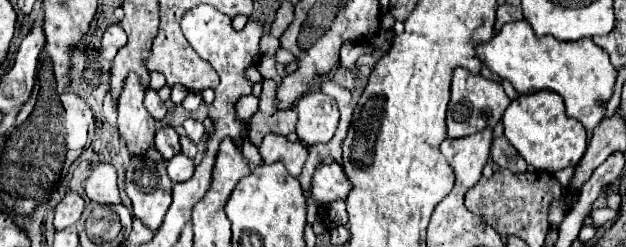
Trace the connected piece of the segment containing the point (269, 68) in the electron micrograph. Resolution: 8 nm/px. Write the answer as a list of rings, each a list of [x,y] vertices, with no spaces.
[[[275,57],[268,59],[262,58],[257,64],[256,68],[261,73],[264,79],[276,80],[276,84],[280,86],[282,84],[282,78],[278,75],[275,68],[276,60]]]

